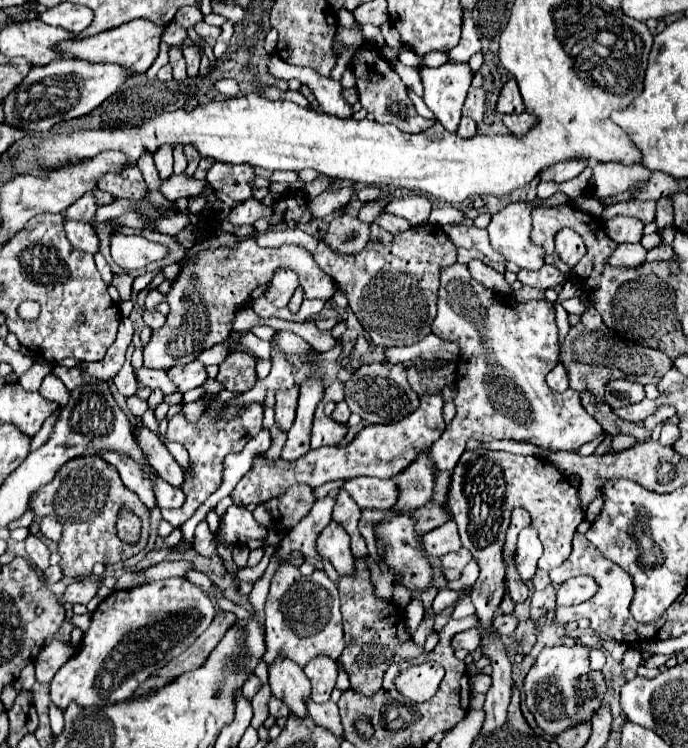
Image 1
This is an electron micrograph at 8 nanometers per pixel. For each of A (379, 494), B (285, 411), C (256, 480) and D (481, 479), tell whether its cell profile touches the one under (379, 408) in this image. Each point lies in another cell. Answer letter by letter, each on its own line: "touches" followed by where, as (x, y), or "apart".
A: apart
B: apart
C: touches (401, 418)
D: apart

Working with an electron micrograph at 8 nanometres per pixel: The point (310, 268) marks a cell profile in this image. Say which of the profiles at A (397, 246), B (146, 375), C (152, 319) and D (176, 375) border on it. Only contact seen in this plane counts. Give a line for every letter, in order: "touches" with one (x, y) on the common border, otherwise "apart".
A: touches (301, 247)
B: touches (153, 368)
C: touches (162, 325)
D: touches (182, 365)

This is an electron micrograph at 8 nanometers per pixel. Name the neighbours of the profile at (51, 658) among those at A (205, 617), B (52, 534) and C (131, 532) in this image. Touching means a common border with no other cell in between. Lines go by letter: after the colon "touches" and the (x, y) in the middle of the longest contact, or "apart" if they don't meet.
A: touches (64, 663)
B: apart
C: apart

